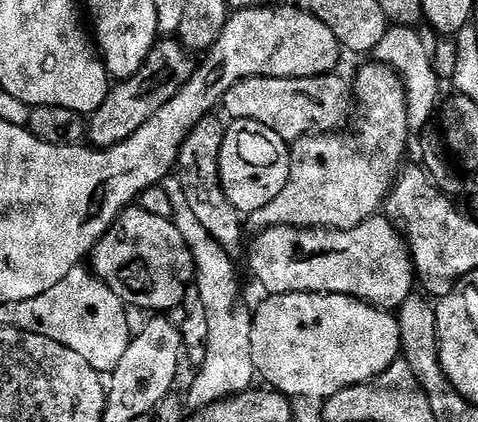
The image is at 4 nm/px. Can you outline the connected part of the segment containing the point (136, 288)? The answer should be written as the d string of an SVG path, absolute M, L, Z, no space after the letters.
M129 207L123 209L118 215L118 219L106 231L106 235L102 235L102 239L98 239L98 243L92 248L90 254L90 268L96 274L98 279L102 279L102 283L106 283L106 287L110 287L110 291L114 291L114 295L118 295L118 299L124 301L125 306L136 309L156 309L152 311L168 311L164 309L179 310L183 303L184 293L193 284L196 276L196 264L190 255L190 247L186 247L186 239L182 239L182 231L178 231L175 220L167 221L166 219L158 219L158 215L150 215L150 211L139 207Z

